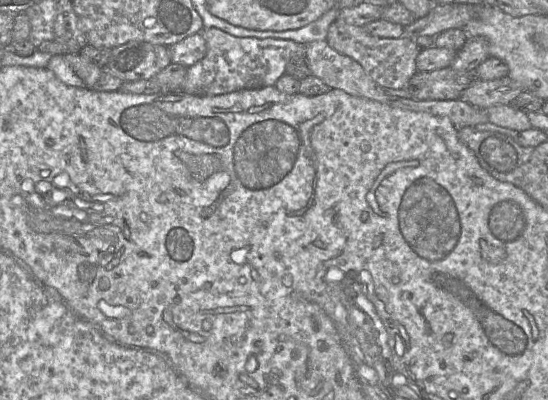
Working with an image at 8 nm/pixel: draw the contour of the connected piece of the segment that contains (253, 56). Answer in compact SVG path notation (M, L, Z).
M214 27L204 28L200 32L206 41L207 53L203 59L187 68L186 79L180 89L180 92L185 94L214 96L238 90L274 86L276 81L285 74L286 63L292 55L300 51L305 56L305 47L289 39L236 37Z

